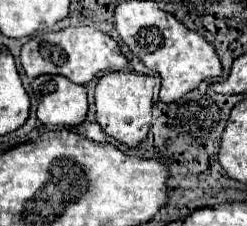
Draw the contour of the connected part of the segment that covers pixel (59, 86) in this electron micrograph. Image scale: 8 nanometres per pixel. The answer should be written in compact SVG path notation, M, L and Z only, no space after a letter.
M41 75L31 83L39 107L37 119L43 125L71 125L77 127L87 117L85 87L67 81L61 75Z

